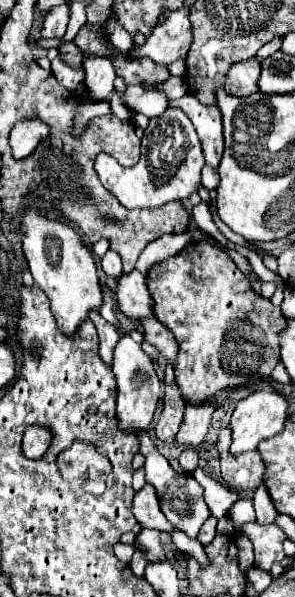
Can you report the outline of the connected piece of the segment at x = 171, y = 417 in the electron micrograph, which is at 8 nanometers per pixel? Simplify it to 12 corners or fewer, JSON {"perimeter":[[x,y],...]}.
{"perimeter":[[173,364],[165,370],[163,412],[155,436],[173,442],[185,402],[175,384]]}

